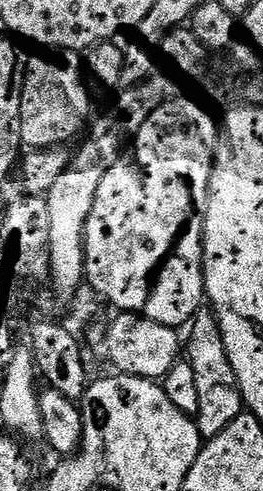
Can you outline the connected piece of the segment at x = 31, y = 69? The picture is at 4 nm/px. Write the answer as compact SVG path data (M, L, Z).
M51 49L26 60L21 93L21 137L31 149L62 147L84 130L91 95L83 84L85 63L80 52Z

